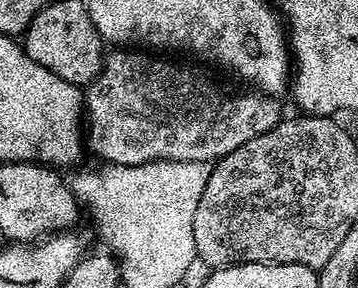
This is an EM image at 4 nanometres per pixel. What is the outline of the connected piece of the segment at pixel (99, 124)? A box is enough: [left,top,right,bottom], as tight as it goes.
[84,48,282,166]

